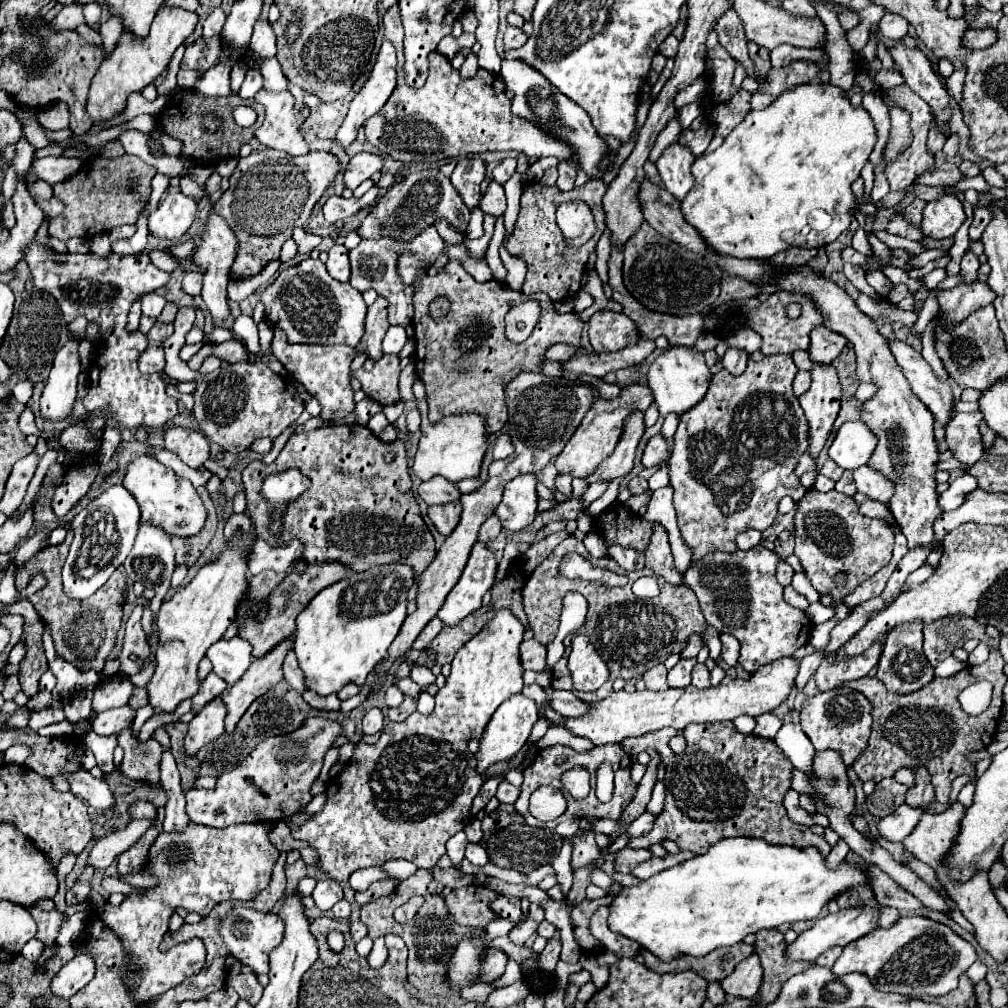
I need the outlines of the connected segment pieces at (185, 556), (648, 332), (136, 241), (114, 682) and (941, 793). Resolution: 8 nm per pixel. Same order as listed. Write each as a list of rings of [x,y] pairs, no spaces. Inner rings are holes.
[[[201,486],[197,488],[205,508],[207,508],[207,522],[203,526],[203,530],[199,532],[199,536],[195,538],[173,538],[173,546],[175,546],[175,552],[177,552],[177,564],[187,564],[187,566],[193,566],[199,556],[203,554],[203,550],[207,548],[209,540],[215,536],[215,530],[217,530],[217,508],[213,504],[213,500],[209,498],[207,490]]]
[[[611,250],[611,258],[609,258],[609,286],[613,288],[613,300],[619,302],[623,306],[623,314],[633,318],[641,338],[659,338],[659,336],[665,336],[669,340],[669,346],[693,346],[697,342],[697,338],[701,336],[703,332],[703,318],[699,314],[693,314],[693,316],[685,316],[685,318],[677,318],[677,316],[669,316],[669,314],[657,314],[657,312],[651,312],[647,308],[643,308],[625,288],[623,284],[623,272],[621,272],[621,266],[623,266],[623,250]]]
[[[141,214],[137,220],[137,232],[129,240],[117,240],[113,242],[115,254],[135,254],[143,252],[147,246],[147,214]]]
[[[115,676],[105,680],[93,690],[93,710],[107,710],[115,706],[123,706],[129,702],[133,684],[125,676]]]
[[[993,650],[985,664],[967,666],[965,670],[949,678],[933,678],[927,686],[911,694],[891,694],[887,692],[885,684],[879,678],[871,678],[871,676],[845,682],[843,686],[865,694],[867,700],[873,704],[873,732],[869,738],[869,748],[863,752],[863,756],[853,766],[859,780],[881,782],[887,776],[895,776],[899,768],[915,770],[919,766],[925,766],[931,774],[931,784],[935,786],[937,802],[945,804],[949,800],[951,782],[957,776],[967,774],[975,778],[977,768],[975,768],[975,762],[967,760],[967,754],[987,748],[997,734],[997,724],[999,724],[1001,710],[1003,710],[1003,698],[1001,698],[1003,696],[1001,690],[1005,686],[1003,666],[1005,662],[999,650]],[[981,680],[993,682],[995,686],[993,700],[987,712],[979,716],[971,716],[963,712],[957,696],[969,684],[981,682]]]

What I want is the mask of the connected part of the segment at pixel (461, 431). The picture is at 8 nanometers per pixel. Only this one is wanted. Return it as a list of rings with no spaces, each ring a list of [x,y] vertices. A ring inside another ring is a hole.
[[[418,377],[414,381],[412,390],[421,413],[421,440],[415,454],[413,472],[421,480],[431,480],[433,476],[443,476],[453,482],[463,478],[477,478],[487,452],[487,418],[483,418],[483,414],[477,412],[463,412],[463,414],[445,416],[439,422],[431,424],[428,420],[425,386]]]

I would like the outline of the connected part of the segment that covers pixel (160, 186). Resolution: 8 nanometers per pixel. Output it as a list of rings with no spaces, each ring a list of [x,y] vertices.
[[[157,174],[153,178],[153,192],[151,192],[151,202],[149,202],[149,212],[153,212],[159,204],[159,200],[163,198],[163,192],[169,188],[169,180],[171,176],[165,176],[165,174]]]

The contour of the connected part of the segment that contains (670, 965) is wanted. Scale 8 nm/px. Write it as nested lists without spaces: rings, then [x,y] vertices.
[[[735,944],[735,946],[727,946],[727,948],[717,948],[701,958],[683,956],[673,962],[659,962],[659,958],[655,958],[653,954],[643,954],[643,958],[647,962],[647,968],[653,972],[659,972],[659,974],[695,970],[707,982],[721,982],[723,978],[727,978],[735,970],[735,966],[741,960],[745,960],[751,954],[753,954],[753,946]]]

